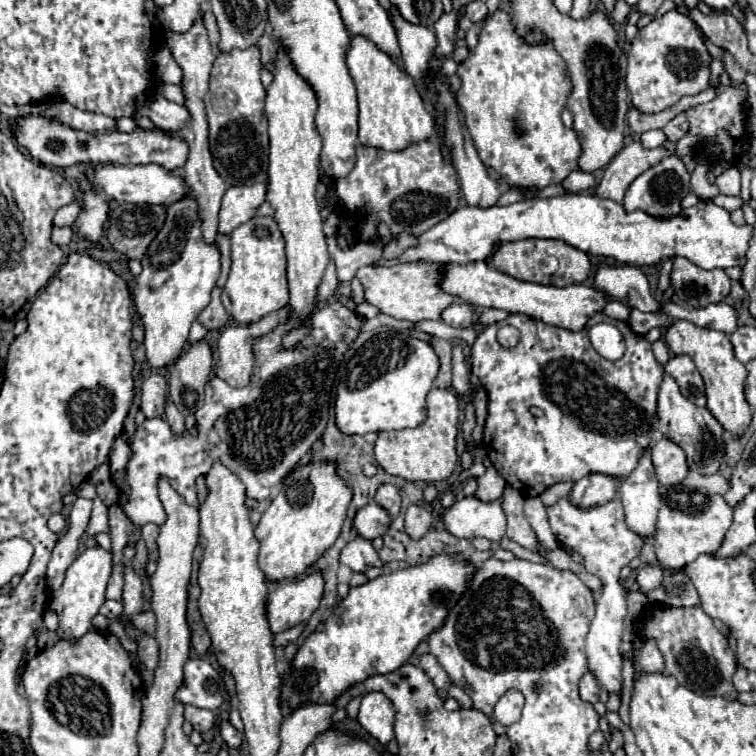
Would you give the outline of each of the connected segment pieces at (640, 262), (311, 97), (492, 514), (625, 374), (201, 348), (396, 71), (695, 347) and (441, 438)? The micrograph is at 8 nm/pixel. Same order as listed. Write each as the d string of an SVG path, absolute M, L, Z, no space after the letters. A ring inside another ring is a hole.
M569 192L557 198L525 198L511 206L463 206L421 234L413 248L407 248L395 260L383 260L381 266L415 260L437 264L469 264L487 260L501 242L555 238L587 254L611 256L617 262L631 266L649 266L667 258L683 256L699 268L731 268L745 264L751 236L753 226L735 226L731 222L731 214L725 208L715 206L711 200L701 200L691 208L683 208L677 216L655 218L641 210L625 212L623 204L599 198L593 192Z
M279 48L275 58L273 82L267 90L265 114L268 121L268 135L271 138L269 152L269 192L267 202L275 208L275 220L285 238L287 252L287 278L291 300L289 306L301 318L307 318L313 310L313 298L321 276L329 264L329 252L325 234L321 230L319 206L315 200L315 188L319 182L319 152L321 138L315 130L313 118L317 110L315 92L311 86L293 70L287 54Z
M477 496L461 498L445 512L445 528L457 538L473 540L475 536L483 536L487 540L501 540L507 528L501 502L503 498L493 502L481 502Z
M603 312L595 314L589 326L597 322L609 322L625 334L627 350L623 358L609 362L601 358L587 336L587 328L581 334L573 334L563 328L553 328L541 320L533 320L521 314L509 314L507 324L519 328L519 344L511 350L505 350L497 340L495 332L499 324L487 326L475 340L471 348L473 374L479 376L481 384L489 396L489 416L483 432L483 448L505 478L505 482L519 490L525 498L539 496L543 490L557 482L581 480L589 472L603 472L623 480L637 466L639 452L653 442L653 432L657 428L657 392L663 380L663 366L657 364L651 344L631 332L629 324L617 322ZM531 408L541 408L543 416L533 416Z
M201 340L191 344L171 366L169 394L183 416L195 414L203 406L203 386L213 370L211 346Z
M361 36L351 38L351 48L347 50L347 66L357 86L359 142L363 146L399 152L401 148L429 140L435 134L435 118L427 110L413 78L403 72L403 68L391 56L381 52L373 42Z
M675 320L665 332L665 340L667 340L667 346L675 354L685 354L685 356L693 358L699 374L705 380L707 408L717 418L717 422L725 428L725 432L729 432L731 436L743 436L751 424L751 408L749 408L749 402L745 400L745 392L743 392L747 368L733 356L733 346L729 342L729 334L699 328L687 320Z
M433 388L427 396L427 420L417 428L399 432L379 432L375 442L377 464L393 476L401 476L411 482L439 482L453 474L457 466L457 434L459 434L459 400L451 390Z

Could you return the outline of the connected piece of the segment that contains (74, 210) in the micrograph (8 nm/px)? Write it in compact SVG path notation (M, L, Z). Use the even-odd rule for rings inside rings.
M71 202L71 204L67 204L67 206L63 206L63 208L57 210L53 224L55 224L55 226L73 226L73 222L75 222L77 216L79 216L79 212L81 212L79 202Z

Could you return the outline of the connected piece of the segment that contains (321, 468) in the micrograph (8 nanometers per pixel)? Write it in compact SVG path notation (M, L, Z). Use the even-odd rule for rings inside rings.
M319 460L297 466L283 482L281 492L261 516L255 538L261 544L259 568L267 580L285 580L303 574L337 540L353 498L347 482L337 474L337 462Z

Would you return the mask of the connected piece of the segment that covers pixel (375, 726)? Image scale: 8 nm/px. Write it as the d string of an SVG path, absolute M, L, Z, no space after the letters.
M367 692L361 700L361 708L357 714L359 724L381 744L387 744L393 738L393 722L395 708L391 700L381 692Z

